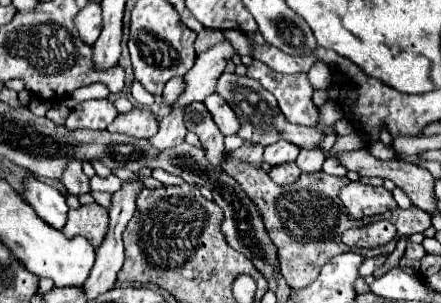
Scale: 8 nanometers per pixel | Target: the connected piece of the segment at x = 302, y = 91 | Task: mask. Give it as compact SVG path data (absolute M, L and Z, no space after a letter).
M254 60L248 66L248 76L258 80L266 90L270 90L282 114L292 124L312 126L316 124L318 110L312 104L312 84L308 82L306 74L276 74L264 66L264 62Z

